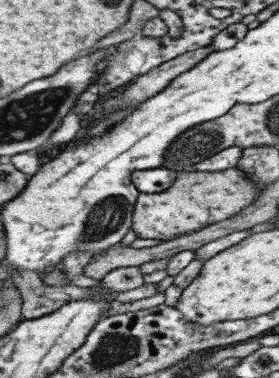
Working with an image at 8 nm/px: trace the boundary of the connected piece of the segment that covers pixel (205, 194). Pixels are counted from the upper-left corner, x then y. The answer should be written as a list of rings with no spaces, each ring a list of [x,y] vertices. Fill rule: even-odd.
[[[237,167],[213,173],[179,173],[169,189],[155,195],[137,195],[130,228],[136,237],[161,241],[191,234],[213,223],[223,222],[223,219],[230,218],[251,205],[257,191],[261,191],[261,185],[257,189],[251,187],[247,176],[249,175],[241,173]]]

